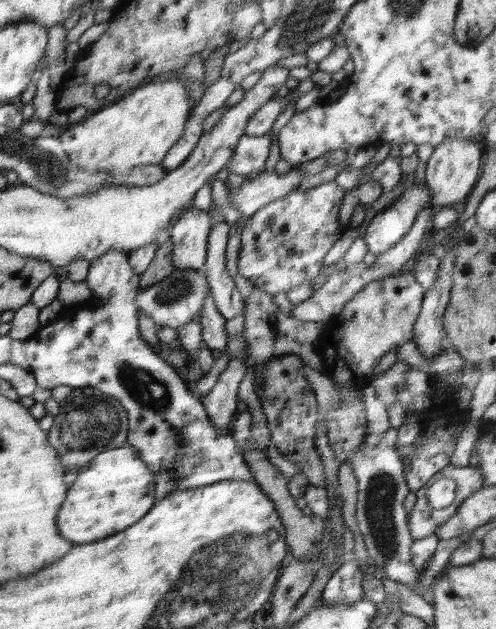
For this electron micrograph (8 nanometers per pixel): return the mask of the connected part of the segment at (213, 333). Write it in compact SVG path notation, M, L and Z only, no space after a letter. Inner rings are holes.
M210 291L204 297L204 311L198 321L202 327L203 344L211 350L215 348L223 350L227 346L228 339L225 325L227 319L218 312Z

